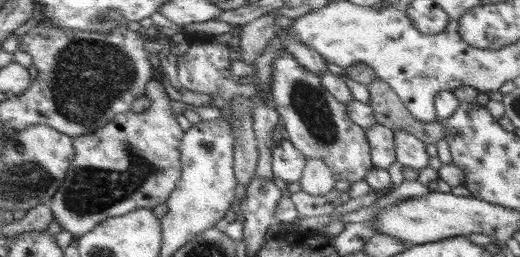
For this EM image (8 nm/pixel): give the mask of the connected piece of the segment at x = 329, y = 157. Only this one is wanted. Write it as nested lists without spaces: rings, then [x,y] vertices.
[[[283,53],[273,61],[273,83],[271,83],[271,101],[273,109],[283,119],[283,127],[287,133],[287,141],[303,153],[303,159],[321,161],[335,183],[349,181],[357,183],[369,175],[371,169],[371,153],[369,143],[365,139],[365,129],[353,123],[347,113],[347,105],[337,101],[323,85],[317,75],[307,71],[297,59]]]

